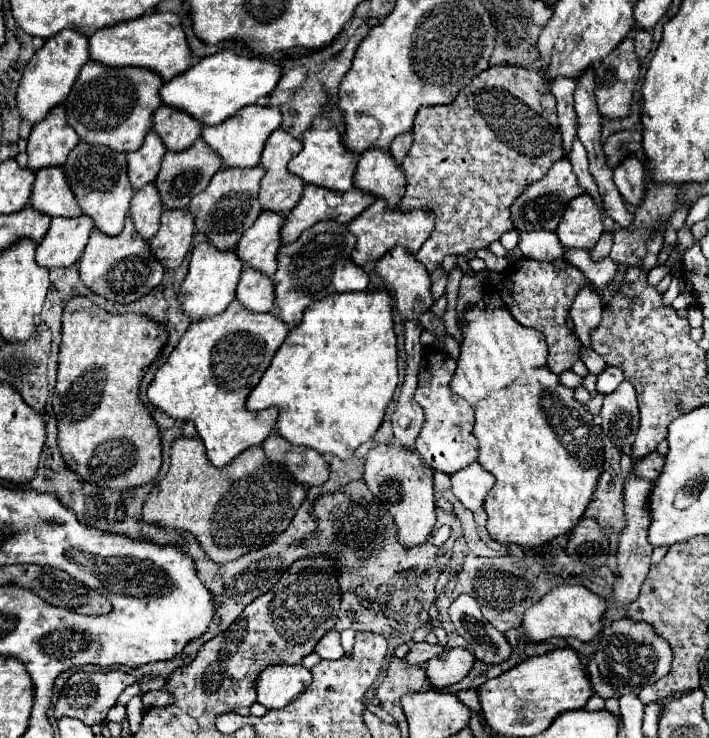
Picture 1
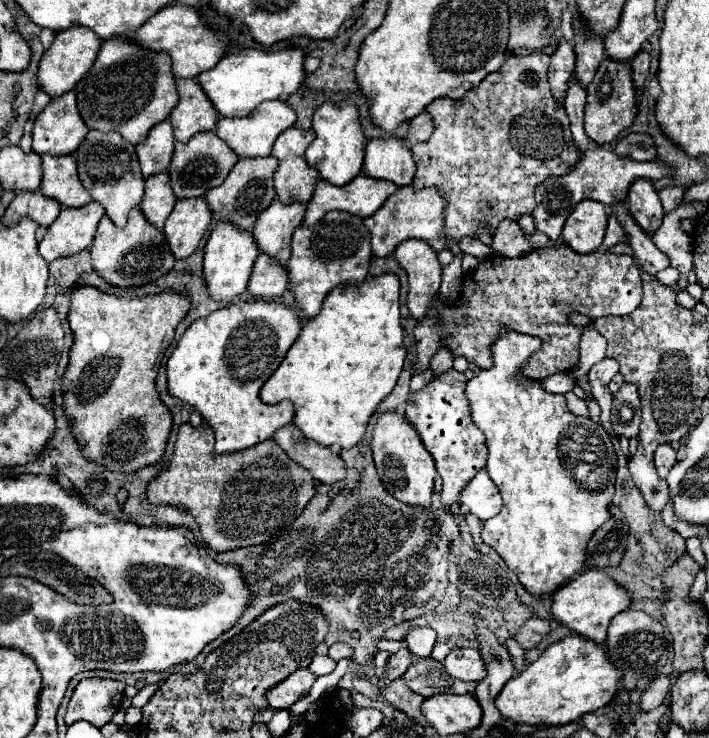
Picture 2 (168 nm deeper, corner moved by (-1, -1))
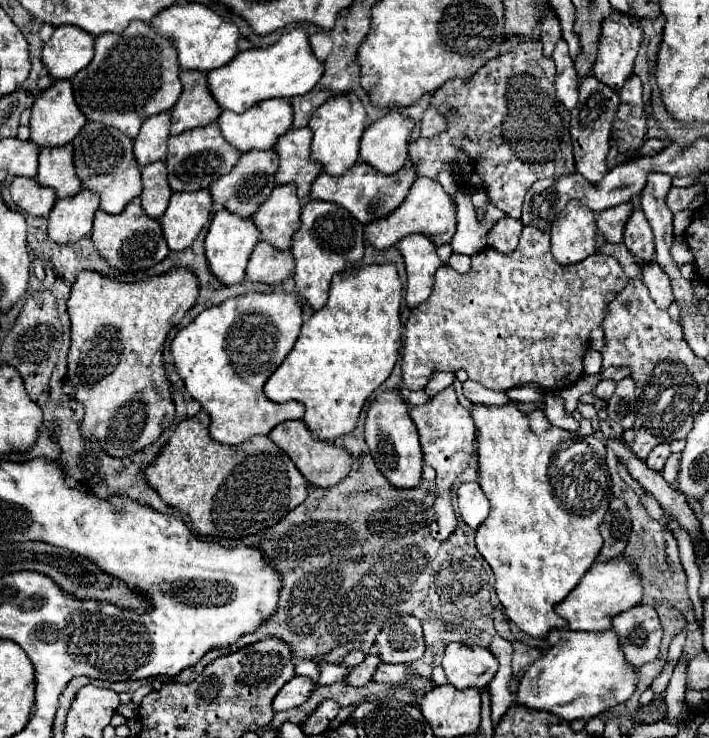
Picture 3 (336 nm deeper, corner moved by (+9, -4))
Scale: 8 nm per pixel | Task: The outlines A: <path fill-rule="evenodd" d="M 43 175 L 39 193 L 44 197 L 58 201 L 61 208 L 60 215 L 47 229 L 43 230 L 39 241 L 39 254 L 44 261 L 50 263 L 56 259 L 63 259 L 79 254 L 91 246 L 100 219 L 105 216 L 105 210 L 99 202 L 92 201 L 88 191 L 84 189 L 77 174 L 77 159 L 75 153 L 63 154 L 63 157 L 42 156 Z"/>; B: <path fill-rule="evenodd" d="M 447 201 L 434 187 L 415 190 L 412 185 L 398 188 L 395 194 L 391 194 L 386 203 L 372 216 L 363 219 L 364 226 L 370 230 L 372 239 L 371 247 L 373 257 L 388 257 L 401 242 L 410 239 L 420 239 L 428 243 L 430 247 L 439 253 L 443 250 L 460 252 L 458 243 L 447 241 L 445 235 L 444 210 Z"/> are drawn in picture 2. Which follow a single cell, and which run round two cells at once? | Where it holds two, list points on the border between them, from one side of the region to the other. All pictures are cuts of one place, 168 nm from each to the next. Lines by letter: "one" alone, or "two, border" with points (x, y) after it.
A: two, border (91, 201), (78, 207), (65, 205), (63, 207)
B: one

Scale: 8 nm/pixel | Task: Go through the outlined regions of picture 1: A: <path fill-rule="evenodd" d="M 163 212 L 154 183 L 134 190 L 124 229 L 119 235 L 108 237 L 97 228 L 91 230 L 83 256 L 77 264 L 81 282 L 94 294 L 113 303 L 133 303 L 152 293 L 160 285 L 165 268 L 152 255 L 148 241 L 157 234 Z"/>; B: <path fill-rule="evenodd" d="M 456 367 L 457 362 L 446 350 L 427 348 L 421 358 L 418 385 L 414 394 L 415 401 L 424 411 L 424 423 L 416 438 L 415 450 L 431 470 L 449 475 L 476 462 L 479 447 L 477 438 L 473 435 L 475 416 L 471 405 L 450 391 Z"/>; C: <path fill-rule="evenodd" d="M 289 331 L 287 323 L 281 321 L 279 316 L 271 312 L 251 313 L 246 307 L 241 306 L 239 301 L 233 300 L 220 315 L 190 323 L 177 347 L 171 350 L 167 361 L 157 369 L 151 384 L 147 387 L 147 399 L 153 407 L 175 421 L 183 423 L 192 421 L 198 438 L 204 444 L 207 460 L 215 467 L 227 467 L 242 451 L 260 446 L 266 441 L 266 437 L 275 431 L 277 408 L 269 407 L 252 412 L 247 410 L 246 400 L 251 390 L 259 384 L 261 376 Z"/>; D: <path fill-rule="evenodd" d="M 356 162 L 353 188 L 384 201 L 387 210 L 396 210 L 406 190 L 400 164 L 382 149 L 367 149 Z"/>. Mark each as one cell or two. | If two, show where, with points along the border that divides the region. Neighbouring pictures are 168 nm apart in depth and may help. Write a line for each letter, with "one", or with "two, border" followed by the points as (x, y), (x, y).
A: two, border (127, 216), (131, 219), (136, 232), (147, 241)
B: one
C: one
D: one

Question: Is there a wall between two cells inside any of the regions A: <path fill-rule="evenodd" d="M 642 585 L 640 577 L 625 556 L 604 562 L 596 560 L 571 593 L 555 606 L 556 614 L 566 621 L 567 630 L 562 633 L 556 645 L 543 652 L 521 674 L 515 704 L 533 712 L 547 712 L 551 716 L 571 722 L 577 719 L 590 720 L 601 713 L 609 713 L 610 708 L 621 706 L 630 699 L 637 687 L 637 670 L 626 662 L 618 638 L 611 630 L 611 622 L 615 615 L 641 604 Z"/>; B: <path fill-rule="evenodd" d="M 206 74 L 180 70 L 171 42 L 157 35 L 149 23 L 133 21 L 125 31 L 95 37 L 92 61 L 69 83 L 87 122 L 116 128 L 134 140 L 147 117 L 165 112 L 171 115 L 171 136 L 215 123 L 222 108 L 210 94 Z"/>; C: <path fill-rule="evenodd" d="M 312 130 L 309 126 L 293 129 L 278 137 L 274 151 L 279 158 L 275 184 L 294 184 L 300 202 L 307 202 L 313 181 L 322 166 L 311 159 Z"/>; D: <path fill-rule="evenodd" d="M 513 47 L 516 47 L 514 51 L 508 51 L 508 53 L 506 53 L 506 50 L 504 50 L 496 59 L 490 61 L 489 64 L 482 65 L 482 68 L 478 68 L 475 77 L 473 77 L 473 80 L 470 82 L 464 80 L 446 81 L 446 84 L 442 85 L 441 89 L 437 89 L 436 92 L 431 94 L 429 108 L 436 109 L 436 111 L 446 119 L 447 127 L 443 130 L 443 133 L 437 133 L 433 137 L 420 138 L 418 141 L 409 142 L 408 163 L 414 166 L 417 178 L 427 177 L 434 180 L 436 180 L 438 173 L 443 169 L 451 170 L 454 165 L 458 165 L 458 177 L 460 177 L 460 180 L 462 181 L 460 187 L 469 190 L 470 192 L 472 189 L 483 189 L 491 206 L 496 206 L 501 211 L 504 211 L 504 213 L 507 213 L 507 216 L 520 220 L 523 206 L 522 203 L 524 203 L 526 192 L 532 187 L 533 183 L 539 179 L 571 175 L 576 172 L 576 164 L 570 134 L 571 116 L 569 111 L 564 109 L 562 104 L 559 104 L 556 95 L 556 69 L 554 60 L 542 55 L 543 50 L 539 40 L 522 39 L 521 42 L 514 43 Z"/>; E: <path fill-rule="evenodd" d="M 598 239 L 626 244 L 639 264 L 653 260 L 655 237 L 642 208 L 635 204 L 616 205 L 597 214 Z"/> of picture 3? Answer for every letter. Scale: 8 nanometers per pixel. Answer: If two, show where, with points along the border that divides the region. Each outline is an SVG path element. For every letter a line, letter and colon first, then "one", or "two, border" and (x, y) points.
A: two, border (610, 629), (608, 628), (600, 632), (567, 630)
B: two, border (180, 70), (178, 80), (181, 90), (177, 100), (168, 111)
C: one
D: one
E: two, border (636, 205), (625, 222), (622, 235), (623, 241)

